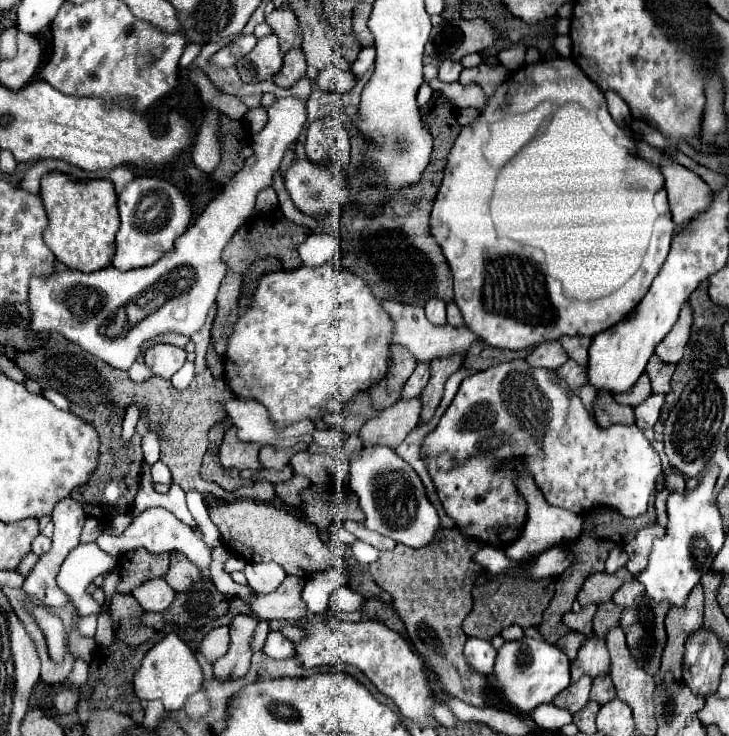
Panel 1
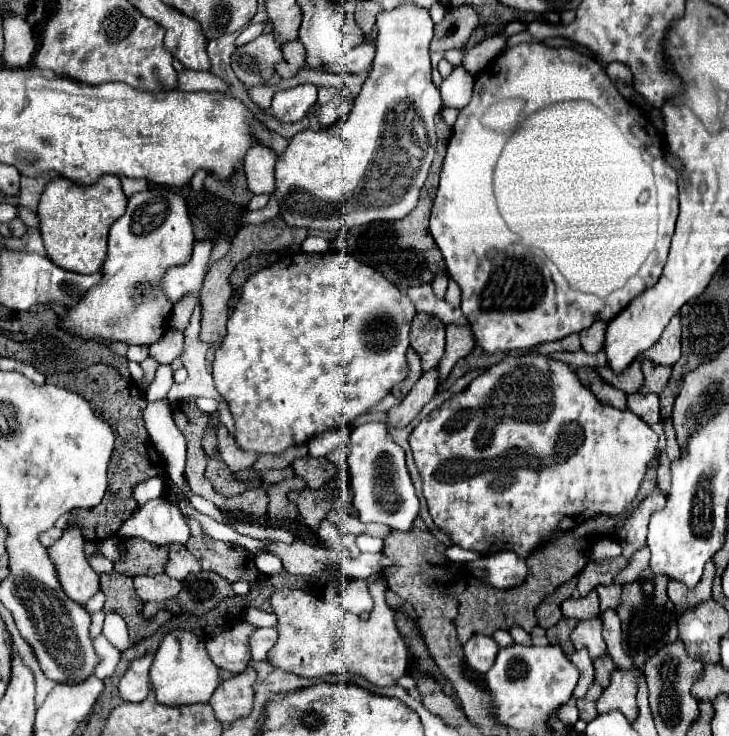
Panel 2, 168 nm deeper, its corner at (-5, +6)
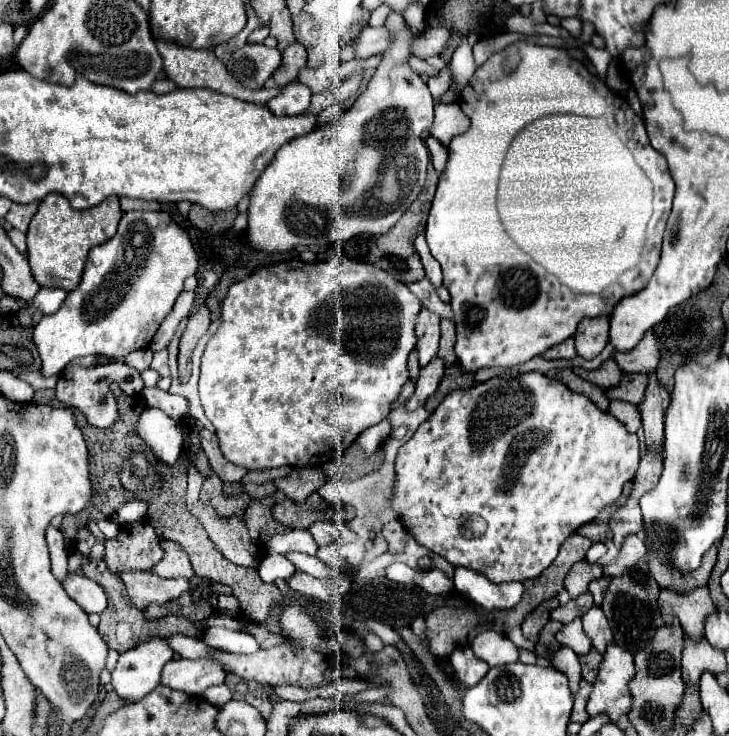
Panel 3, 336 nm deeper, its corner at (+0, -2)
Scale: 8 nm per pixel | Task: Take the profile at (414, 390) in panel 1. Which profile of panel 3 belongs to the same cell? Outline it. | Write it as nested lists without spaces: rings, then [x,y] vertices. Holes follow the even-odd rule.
[[[421,309],[417,319],[417,351],[419,351],[419,363],[425,367],[439,349],[439,317],[435,313],[429,313],[429,309]]]

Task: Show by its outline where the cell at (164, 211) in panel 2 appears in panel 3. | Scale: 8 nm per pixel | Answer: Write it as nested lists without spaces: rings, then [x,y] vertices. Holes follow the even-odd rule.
[[[129,211],[119,221],[119,231],[113,239],[91,249],[83,269],[81,283],[67,295],[63,309],[69,315],[61,315],[61,307],[53,315],[43,315],[39,325],[33,329],[33,343],[41,355],[41,375],[51,377],[61,373],[69,361],[85,355],[113,355],[123,359],[135,349],[149,347],[161,321],[171,311],[177,295],[183,291],[183,283],[197,271],[197,253],[187,233],[169,217],[159,211]]]

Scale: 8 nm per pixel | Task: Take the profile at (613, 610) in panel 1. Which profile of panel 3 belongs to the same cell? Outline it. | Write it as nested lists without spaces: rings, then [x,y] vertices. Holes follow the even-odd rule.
[[[601,577],[601,579],[597,579],[597,581],[591,581],[591,583],[589,583],[589,591],[591,591],[593,599],[595,599],[595,605],[601,605],[603,591],[607,589],[607,585],[609,585],[609,577]]]

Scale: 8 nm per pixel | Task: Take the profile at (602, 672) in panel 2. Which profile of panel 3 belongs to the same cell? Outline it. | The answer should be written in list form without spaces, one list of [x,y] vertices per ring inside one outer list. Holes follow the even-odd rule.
[[[591,649],[591,653],[587,653],[585,657],[579,657],[581,659],[581,673],[583,673],[583,679],[593,683],[597,679],[597,671],[599,671],[599,663],[601,663],[601,653],[597,653],[597,649]]]

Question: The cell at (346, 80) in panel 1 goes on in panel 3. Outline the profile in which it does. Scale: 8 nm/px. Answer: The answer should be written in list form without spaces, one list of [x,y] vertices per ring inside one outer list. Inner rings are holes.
[[[365,27],[357,37],[357,59],[367,59],[371,55],[383,53],[393,41],[393,35],[385,27]]]

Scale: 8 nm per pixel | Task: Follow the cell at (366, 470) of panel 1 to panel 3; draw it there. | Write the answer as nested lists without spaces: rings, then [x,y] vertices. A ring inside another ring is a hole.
[[[383,419],[381,423],[365,429],[365,431],[357,437],[357,443],[359,443],[367,453],[373,453],[373,451],[377,451],[377,449],[381,447],[381,443],[389,437],[389,433],[391,433],[391,423],[389,423],[389,419]]]

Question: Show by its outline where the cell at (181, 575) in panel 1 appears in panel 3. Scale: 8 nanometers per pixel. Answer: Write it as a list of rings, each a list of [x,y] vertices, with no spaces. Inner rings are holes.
[[[161,541],[161,547],[165,551],[163,559],[151,569],[155,575],[163,577],[163,579],[175,579],[175,577],[185,577],[191,579],[193,577],[193,567],[189,563],[187,553],[173,541]]]

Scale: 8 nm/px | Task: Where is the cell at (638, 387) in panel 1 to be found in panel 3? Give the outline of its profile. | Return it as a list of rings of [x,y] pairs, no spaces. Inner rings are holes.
[[[607,359],[601,363],[599,369],[593,369],[593,371],[583,371],[581,375],[583,379],[587,379],[589,383],[593,385],[599,385],[603,389],[609,389],[609,387],[615,387],[619,383],[619,377],[621,377],[621,369],[617,369],[617,363],[613,359]]]

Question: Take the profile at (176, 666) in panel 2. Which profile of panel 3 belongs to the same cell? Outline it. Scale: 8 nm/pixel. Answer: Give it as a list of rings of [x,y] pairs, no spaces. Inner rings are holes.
[[[223,683],[223,685],[215,685],[215,687],[209,687],[205,693],[203,693],[203,697],[211,703],[211,705],[215,705],[215,707],[221,707],[221,705],[225,705],[225,703],[229,703],[233,697],[231,697],[231,691],[229,691],[229,687]]]

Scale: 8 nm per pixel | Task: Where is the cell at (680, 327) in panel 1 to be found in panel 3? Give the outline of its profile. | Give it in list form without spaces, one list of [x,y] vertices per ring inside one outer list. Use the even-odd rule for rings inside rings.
[[[653,331],[645,333],[637,347],[629,351],[613,351],[613,359],[623,373],[653,373],[659,363],[659,349]]]

